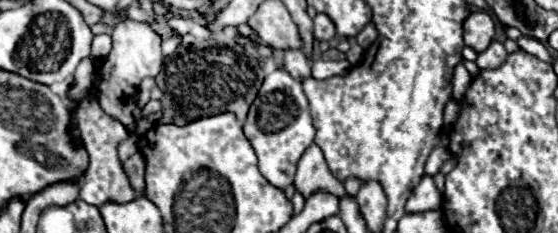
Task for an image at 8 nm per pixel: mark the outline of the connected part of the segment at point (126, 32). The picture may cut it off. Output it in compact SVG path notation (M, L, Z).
M125 19L121 23L115 25L113 29L113 47L111 53L103 59L99 59L99 65L95 67L95 87L91 89L91 95L99 101L101 109L117 119L129 133L135 131L137 121L141 117L147 117L155 111L161 109L159 101L147 101L143 107L139 107L137 103L137 91L139 91L139 83L145 77L153 77L159 75L161 67L163 67L163 55L161 55L161 37L145 23L133 21L133 19Z

